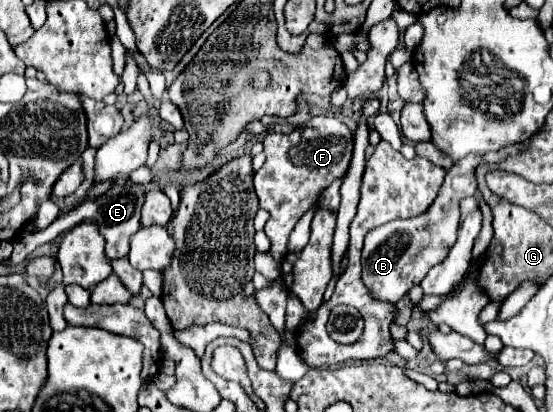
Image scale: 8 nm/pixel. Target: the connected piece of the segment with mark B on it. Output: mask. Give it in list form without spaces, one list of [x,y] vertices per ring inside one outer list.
[[[523,140],[521,144],[505,146],[499,152],[485,152],[477,156],[467,156],[453,164],[451,170],[447,170],[445,182],[439,190],[437,200],[433,206],[415,218],[407,220],[393,220],[379,228],[373,228],[365,236],[365,246],[361,252],[361,280],[369,288],[369,294],[377,300],[385,300],[395,304],[401,300],[411,286],[419,284],[425,274],[445,260],[449,248],[457,240],[457,228],[459,228],[459,200],[465,196],[477,194],[477,180],[475,180],[475,168],[481,164],[497,164],[509,156],[519,156],[529,148],[529,140]]]

